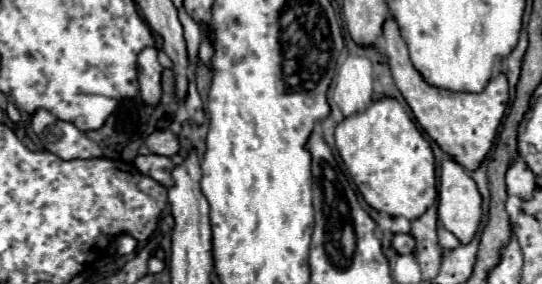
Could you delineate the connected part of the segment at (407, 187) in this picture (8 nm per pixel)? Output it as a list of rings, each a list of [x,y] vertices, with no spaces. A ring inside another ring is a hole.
[[[381,99],[371,103],[363,113],[343,119],[335,129],[335,143],[359,193],[375,211],[413,221],[435,203],[437,179],[433,151],[395,99]]]

